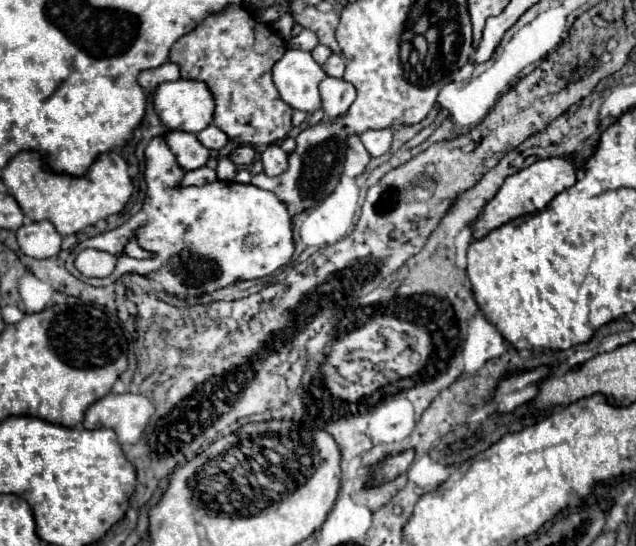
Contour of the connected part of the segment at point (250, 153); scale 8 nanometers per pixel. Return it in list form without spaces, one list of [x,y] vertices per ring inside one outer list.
[[[240,146],[240,148],[236,148],[232,152],[230,158],[232,158],[232,162],[236,166],[250,166],[254,162],[254,158],[256,158],[256,152],[254,152],[252,146]]]

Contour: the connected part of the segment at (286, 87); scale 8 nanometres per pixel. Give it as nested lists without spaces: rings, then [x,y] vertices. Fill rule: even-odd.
[[[288,48],[272,68],[272,80],[280,98],[288,106],[304,112],[320,108],[318,84],[324,76],[324,70],[314,62],[310,52],[294,48]]]

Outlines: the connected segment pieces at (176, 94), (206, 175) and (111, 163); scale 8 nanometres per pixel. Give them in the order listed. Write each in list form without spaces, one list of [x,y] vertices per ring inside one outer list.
[[[176,80],[176,82],[164,82],[158,86],[154,94],[154,110],[160,116],[162,124],[166,124],[168,130],[182,130],[198,134],[208,124],[212,124],[214,118],[214,98],[210,88],[204,82],[198,80]]]
[[[202,166],[198,170],[192,170],[192,172],[186,172],[184,180],[182,180],[181,185],[183,187],[187,186],[202,186],[202,184],[208,184],[208,182],[216,182],[216,172],[208,166]]]
[[[20,152],[4,168],[2,182],[22,208],[24,216],[32,222],[50,220],[60,236],[78,234],[86,226],[94,226],[98,220],[106,220],[112,214],[120,214],[132,196],[132,180],[128,176],[128,164],[118,154],[102,154],[86,176],[70,178],[66,174],[52,174],[44,168],[42,158],[36,152]]]

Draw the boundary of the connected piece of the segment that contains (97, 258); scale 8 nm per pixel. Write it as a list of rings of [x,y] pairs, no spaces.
[[[82,250],[76,256],[76,268],[84,274],[84,276],[110,276],[114,266],[116,266],[116,256],[108,254],[108,252],[100,252],[100,250]]]

